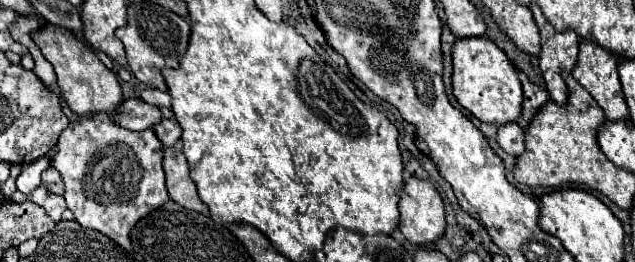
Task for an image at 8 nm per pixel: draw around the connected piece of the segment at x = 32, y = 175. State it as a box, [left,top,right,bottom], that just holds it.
[17,155,51,195]

